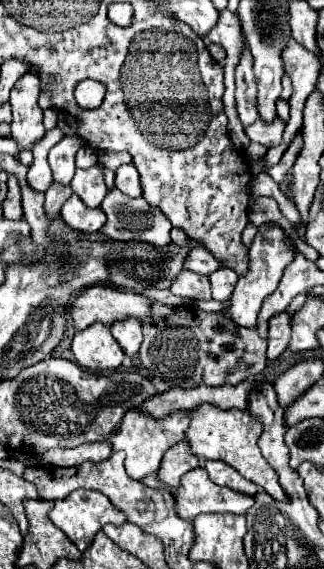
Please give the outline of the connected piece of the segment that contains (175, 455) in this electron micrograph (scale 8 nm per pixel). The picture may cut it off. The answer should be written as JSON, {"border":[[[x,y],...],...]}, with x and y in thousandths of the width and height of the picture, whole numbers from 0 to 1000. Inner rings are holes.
{"border":[[[549,775],[543,782],[531,782],[488,824],[488,842],[506,845],[525,856],[549,856],[549,845],[562,842],[568,831],[580,831],[586,824],[611,821],[611,807],[586,796],[574,775]]]}

